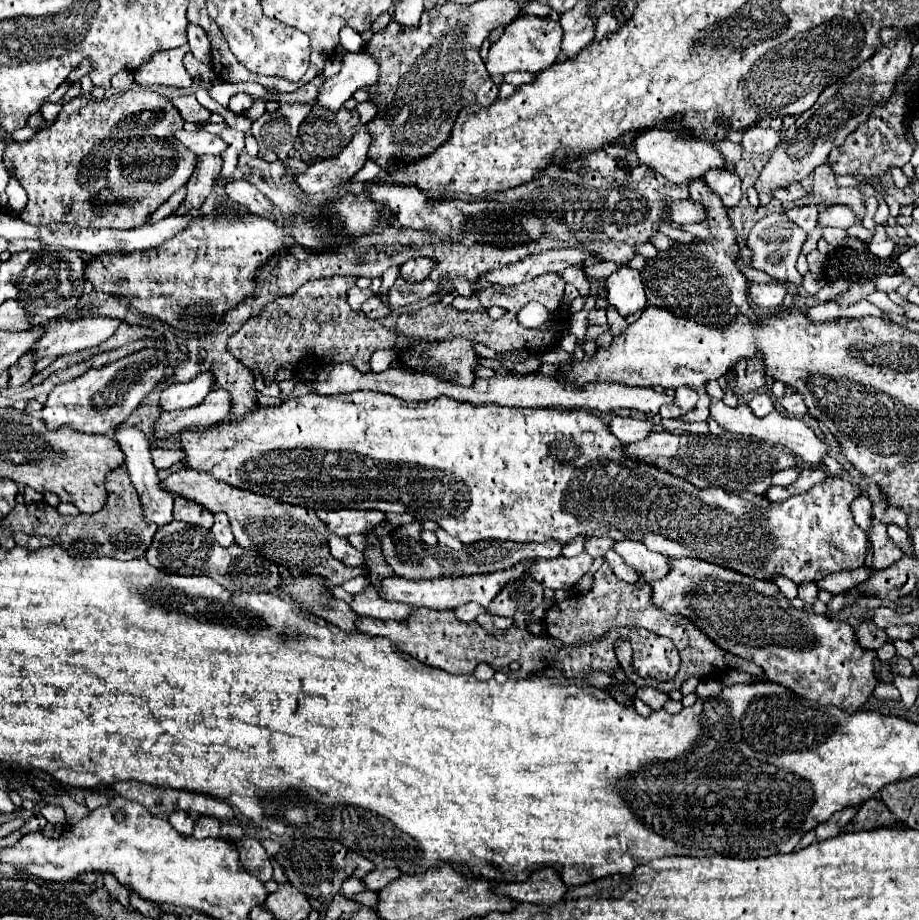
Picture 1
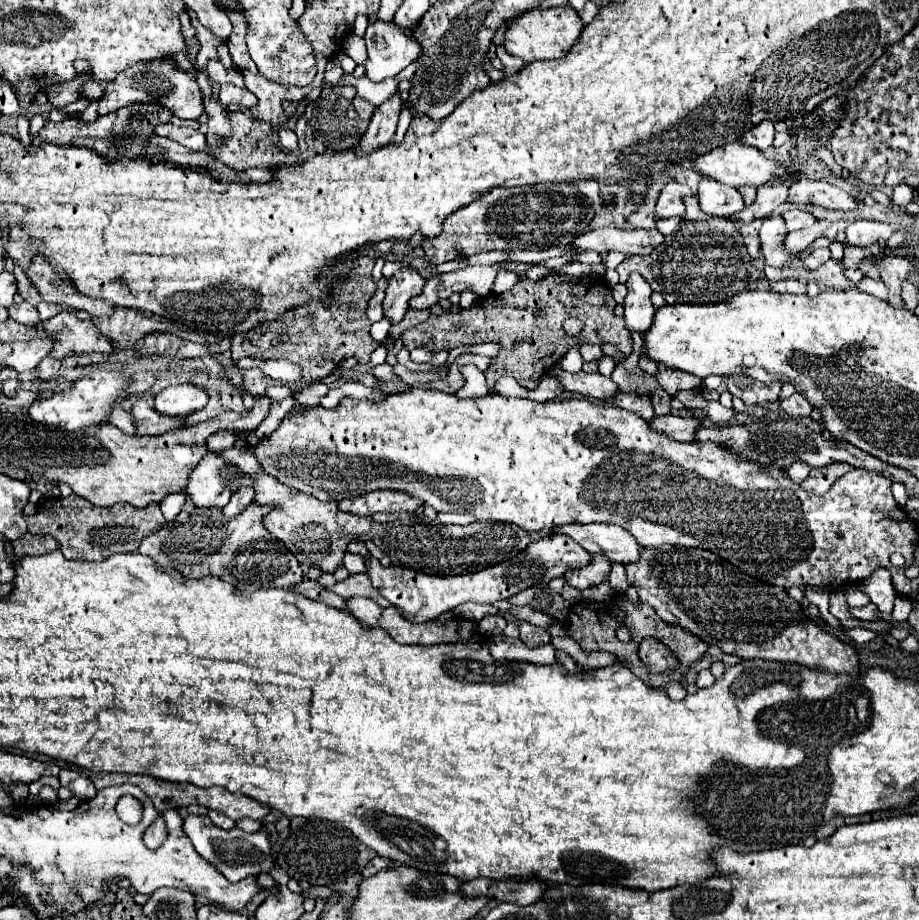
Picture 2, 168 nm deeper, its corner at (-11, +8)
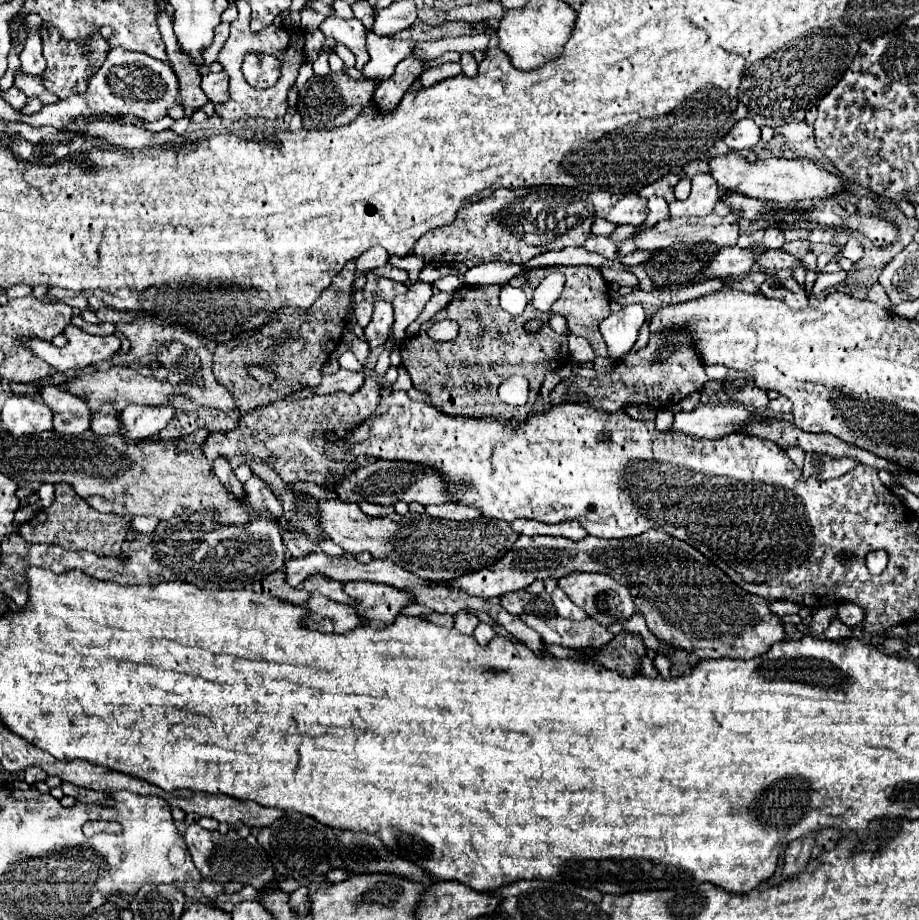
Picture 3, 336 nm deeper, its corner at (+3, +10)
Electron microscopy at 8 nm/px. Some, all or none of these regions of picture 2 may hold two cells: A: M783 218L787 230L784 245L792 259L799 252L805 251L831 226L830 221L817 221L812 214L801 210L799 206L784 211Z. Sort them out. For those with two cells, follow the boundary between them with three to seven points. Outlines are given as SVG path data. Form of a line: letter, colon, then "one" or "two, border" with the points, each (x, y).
A: two, border (817, 221), (805, 228), (787, 232)

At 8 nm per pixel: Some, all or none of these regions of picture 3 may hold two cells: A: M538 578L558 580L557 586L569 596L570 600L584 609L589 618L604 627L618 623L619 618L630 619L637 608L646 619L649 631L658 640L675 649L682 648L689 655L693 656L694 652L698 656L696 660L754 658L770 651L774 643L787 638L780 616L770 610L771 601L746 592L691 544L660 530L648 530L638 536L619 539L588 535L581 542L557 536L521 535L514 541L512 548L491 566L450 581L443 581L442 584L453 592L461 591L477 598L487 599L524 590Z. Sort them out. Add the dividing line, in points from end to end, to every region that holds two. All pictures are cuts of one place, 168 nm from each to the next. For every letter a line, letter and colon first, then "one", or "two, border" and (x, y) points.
A: two, border (558, 580), (563, 575), (574, 571), (597, 571), (611, 575), (628, 590), (635, 607)

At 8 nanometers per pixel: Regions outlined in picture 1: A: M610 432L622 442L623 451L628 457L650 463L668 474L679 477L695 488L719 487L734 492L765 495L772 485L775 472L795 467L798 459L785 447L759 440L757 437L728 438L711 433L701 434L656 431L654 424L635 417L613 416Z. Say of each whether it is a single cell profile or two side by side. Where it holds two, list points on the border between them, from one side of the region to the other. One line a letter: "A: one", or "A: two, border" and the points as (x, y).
A: two, border (654, 430), (642, 439), (623, 446)

